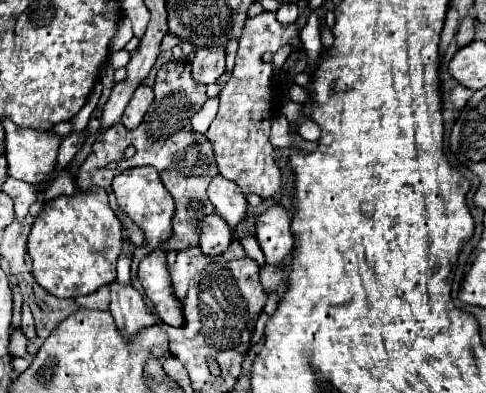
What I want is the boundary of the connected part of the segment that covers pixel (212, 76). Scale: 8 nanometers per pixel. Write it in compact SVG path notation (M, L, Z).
M197 49L191 59L191 75L197 83L215 83L217 77L225 71L225 49Z

